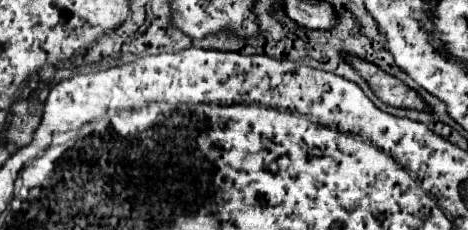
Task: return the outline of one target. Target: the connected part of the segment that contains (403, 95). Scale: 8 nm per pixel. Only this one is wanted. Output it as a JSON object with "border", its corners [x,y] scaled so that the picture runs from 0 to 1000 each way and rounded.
{"border":[[[735,243],[769,330],[786,357],[791,391],[825,452],[850,461],[850,470],[880,470],[880,478],[919,478],[919,461],[859,348],[846,348],[846,330],[803,296],[799,278],[786,278],[778,261],[761,261],[761,243]]]}

